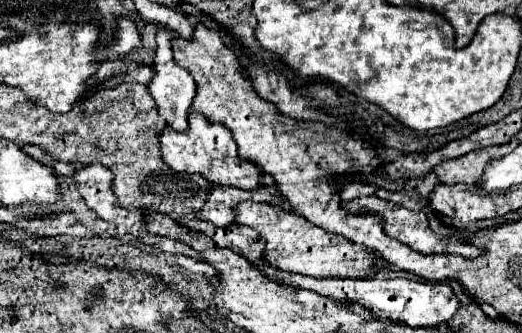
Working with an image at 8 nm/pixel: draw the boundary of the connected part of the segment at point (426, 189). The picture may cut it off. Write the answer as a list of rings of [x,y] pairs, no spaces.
[[[434,173],[426,175],[426,177],[420,181],[420,185],[418,185],[418,193],[420,193],[422,197],[428,197],[428,193],[436,187],[436,183],[438,183],[438,179],[436,179]]]

